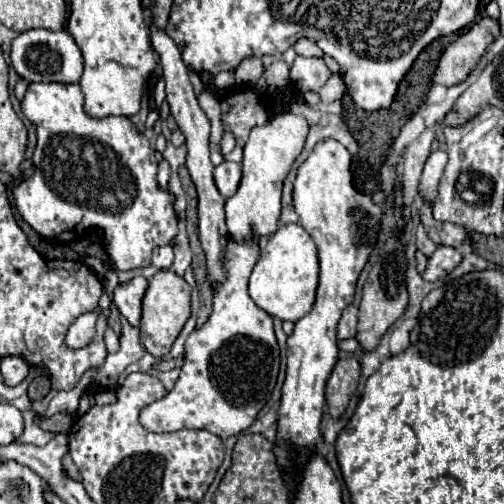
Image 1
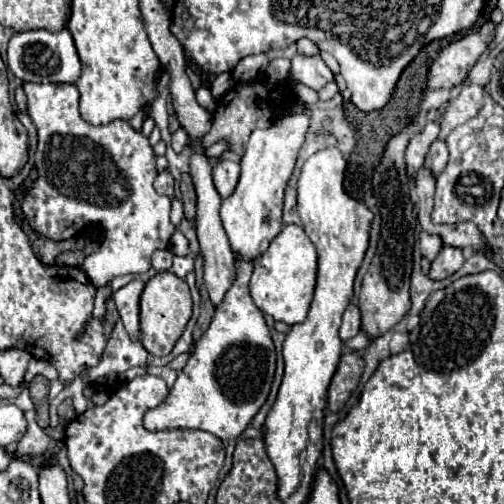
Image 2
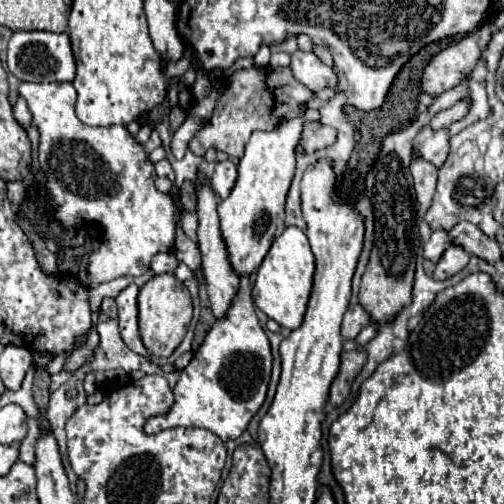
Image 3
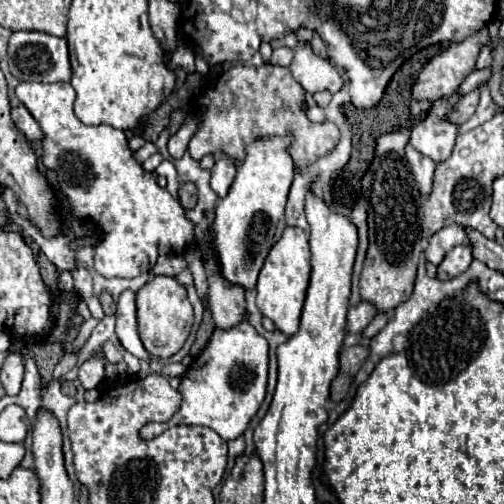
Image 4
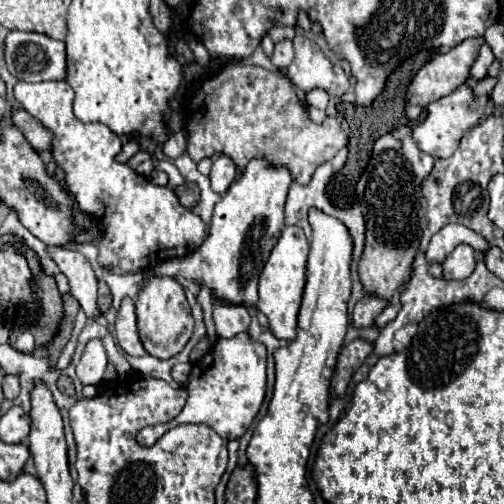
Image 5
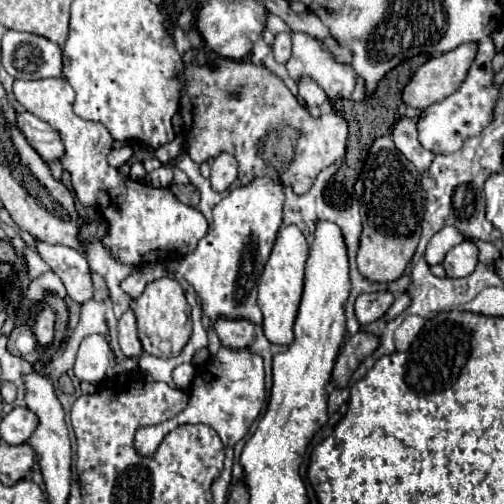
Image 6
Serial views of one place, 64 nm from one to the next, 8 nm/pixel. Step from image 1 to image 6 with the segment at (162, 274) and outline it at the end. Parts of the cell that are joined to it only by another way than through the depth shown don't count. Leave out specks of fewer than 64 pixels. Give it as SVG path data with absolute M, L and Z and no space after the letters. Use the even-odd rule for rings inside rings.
M160 278L148 284L148 288L142 292L140 298L130 302L136 320L138 320L138 338L144 346L144 352L158 356L158 358L172 358L182 352L186 342L192 334L192 322L190 322L190 306L184 298L182 286L174 278Z

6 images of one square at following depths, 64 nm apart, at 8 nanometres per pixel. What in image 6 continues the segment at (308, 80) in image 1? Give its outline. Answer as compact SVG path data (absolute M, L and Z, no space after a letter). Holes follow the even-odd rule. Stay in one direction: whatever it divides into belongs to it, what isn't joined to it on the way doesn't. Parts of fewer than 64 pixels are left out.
M304 32L292 34L292 58L286 62L286 68L290 78L300 80L308 76L330 98L350 98L356 86L352 66L340 64L316 38Z

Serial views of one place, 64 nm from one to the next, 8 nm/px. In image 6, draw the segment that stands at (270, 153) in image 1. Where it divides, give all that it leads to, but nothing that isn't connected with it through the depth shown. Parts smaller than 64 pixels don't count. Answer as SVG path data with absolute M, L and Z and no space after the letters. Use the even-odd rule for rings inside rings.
M256 176L244 186L236 186L214 206L214 224L194 252L184 258L167 262L170 272L182 274L202 298L202 310L208 318L246 318L262 324L262 312L256 304L258 274L274 246L282 224L284 182Z

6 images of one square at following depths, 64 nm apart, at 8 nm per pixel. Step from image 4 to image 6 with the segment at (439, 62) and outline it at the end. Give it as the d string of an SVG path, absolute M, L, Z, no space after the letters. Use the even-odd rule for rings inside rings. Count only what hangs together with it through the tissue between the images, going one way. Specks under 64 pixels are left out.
M466 42L466 44L460 44L458 48L446 52L446 54L440 54L436 58L430 58L426 64L422 64L416 70L416 74L412 76L412 80L404 88L402 100L408 106L418 108L418 110L424 110L430 104L438 102L438 100L444 100L446 96L450 96L452 92L456 92L460 88L460 84L464 82L464 78L468 74L468 68L470 68L474 56L476 56L476 42Z

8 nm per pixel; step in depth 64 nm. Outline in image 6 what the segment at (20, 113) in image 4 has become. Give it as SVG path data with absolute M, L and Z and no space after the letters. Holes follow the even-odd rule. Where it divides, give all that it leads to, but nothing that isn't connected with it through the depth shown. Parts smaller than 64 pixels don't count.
M22 112L16 118L20 132L26 136L28 144L44 158L44 160L58 160L64 154L64 144L60 134L50 128L46 122L36 118L30 112Z

